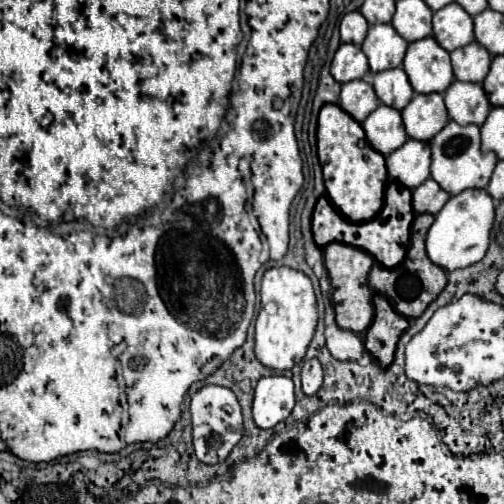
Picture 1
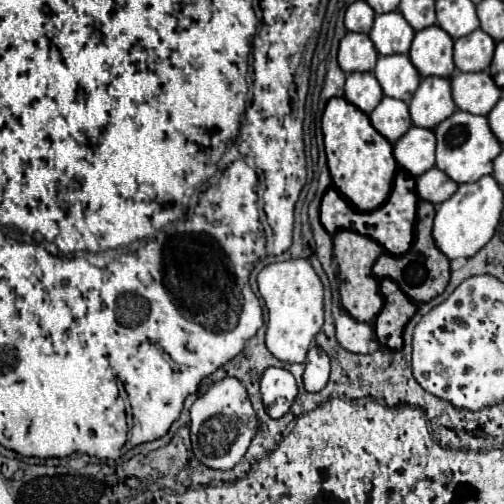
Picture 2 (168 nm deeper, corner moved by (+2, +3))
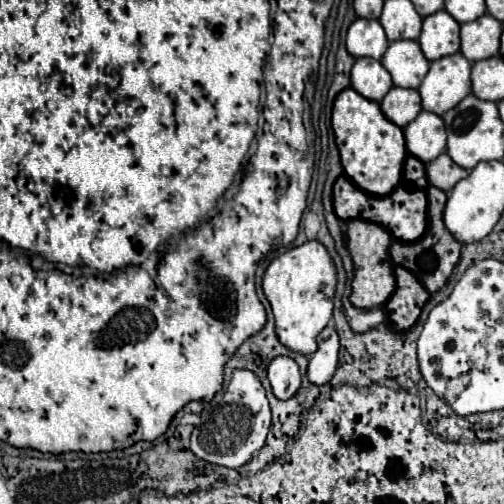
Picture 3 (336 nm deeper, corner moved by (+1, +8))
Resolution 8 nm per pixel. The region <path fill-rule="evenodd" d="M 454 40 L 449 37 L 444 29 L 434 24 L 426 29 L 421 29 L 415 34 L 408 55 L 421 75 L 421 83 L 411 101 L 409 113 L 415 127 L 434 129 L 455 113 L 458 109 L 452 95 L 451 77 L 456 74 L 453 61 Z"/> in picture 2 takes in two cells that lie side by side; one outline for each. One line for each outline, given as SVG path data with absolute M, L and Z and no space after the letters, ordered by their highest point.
M434 24L415 34L408 55L421 78L436 76L451 78L456 74L453 61L454 40L444 29Z
M424 77L411 101L409 113L415 127L434 129L457 111L452 95L451 78Z

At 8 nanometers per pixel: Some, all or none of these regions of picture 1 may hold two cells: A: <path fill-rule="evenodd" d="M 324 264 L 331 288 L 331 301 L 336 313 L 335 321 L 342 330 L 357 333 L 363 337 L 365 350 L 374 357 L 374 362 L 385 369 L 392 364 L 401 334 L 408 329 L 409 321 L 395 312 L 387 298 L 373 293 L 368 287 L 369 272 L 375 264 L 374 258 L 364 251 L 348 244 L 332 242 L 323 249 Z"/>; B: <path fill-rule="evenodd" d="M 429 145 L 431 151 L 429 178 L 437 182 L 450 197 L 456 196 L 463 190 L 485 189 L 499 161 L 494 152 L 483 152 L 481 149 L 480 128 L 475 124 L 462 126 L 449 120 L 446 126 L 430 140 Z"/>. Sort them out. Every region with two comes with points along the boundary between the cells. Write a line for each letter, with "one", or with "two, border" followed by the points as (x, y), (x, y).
A: two, border (373, 293), (373, 317), (362, 335)
B: one

